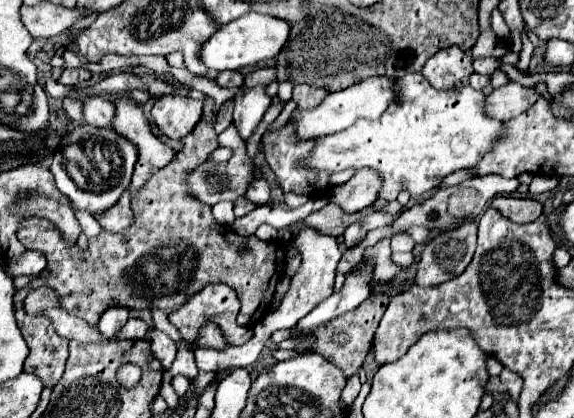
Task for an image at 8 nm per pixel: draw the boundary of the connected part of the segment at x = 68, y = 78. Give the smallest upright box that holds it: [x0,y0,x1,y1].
[58,68,90,86]

